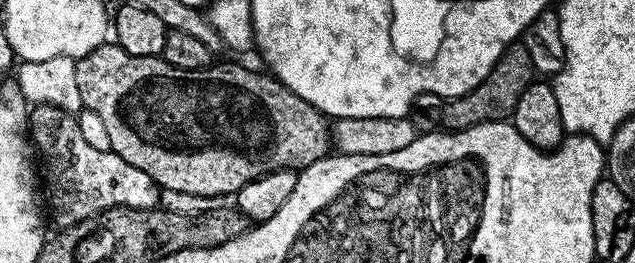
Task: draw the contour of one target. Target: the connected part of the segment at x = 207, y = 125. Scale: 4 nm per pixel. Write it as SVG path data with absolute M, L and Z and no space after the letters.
M106 43L95 47L87 55L76 58L75 80L79 86L81 104L86 109L90 109L99 119L103 119L103 124L111 138L111 150L122 156L123 159L131 163L132 167L137 167L144 174L149 175L154 184L160 186L162 190L170 189L173 193L186 193L189 197L225 197L236 195L247 183L259 179L268 173L274 173L280 169L292 169L294 171L304 171L311 163L319 159L330 156L331 153L331 125L324 113L321 113L307 99L299 99L295 91L291 91L278 81L276 77L268 72L256 73L253 69L244 69L241 65L220 65L214 63L208 69L199 71L183 71L179 67L171 67L165 58L144 57L143 55L131 55L123 51L123 47L116 43Z

